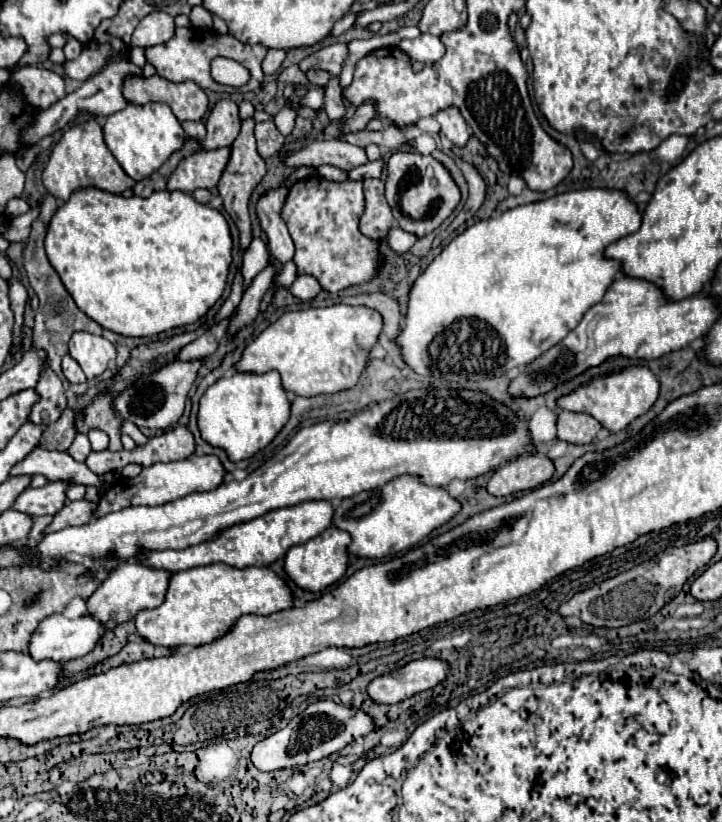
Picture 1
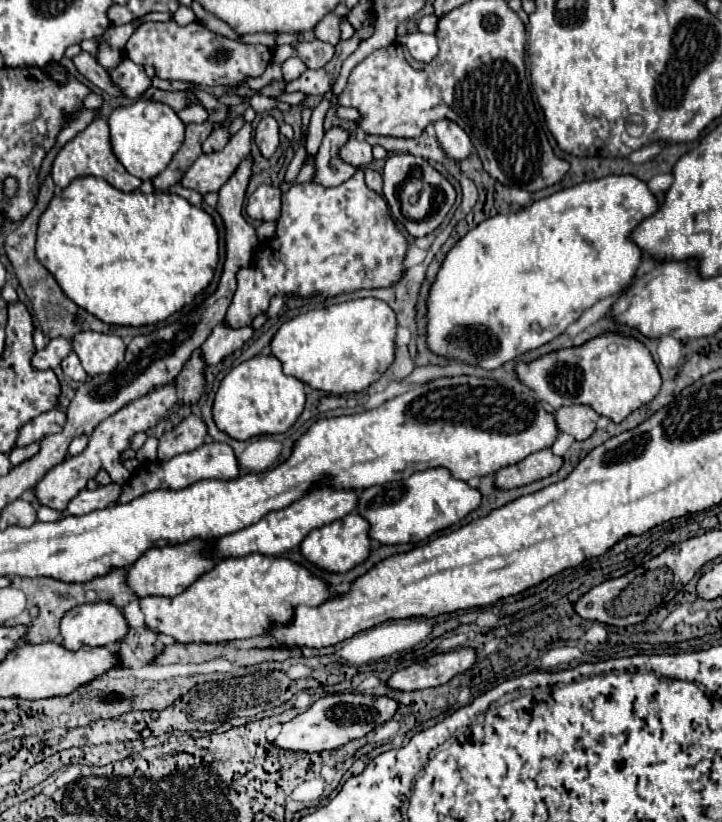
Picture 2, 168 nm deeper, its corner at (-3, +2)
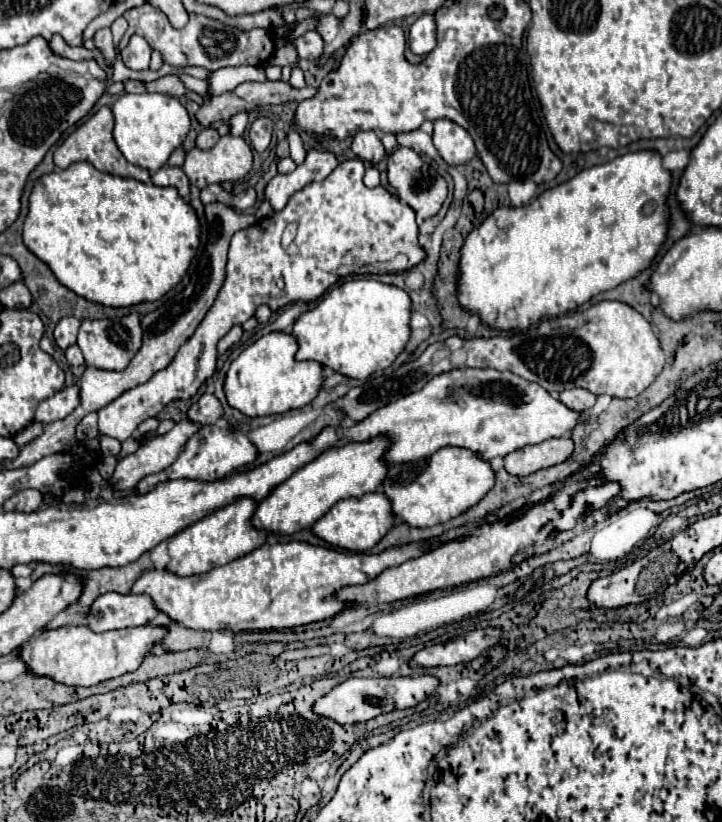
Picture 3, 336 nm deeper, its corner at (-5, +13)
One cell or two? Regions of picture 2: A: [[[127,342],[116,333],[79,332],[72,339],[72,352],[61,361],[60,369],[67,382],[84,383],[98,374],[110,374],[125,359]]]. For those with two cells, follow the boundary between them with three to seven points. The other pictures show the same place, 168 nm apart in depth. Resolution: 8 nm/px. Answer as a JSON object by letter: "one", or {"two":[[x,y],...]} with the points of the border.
{"A":{"two":[[72,351],[81,364],[89,377]]}}

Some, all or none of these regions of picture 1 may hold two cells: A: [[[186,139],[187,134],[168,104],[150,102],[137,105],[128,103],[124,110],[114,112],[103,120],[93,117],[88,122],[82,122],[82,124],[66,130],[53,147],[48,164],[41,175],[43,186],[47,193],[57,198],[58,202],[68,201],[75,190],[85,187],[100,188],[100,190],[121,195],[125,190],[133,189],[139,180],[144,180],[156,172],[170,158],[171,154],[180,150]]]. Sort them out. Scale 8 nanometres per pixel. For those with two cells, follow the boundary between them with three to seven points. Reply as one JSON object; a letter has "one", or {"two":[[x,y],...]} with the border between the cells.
{"A":{"two":[[102,120],[102,134],[107,149],[117,163],[136,182]]}}

